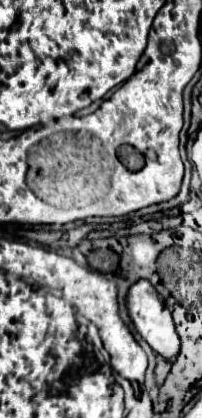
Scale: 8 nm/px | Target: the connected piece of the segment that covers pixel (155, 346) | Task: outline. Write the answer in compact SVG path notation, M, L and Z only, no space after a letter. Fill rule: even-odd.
M138 280L128 292L128 314L148 346L168 362L180 354L180 338L164 300L148 280Z

